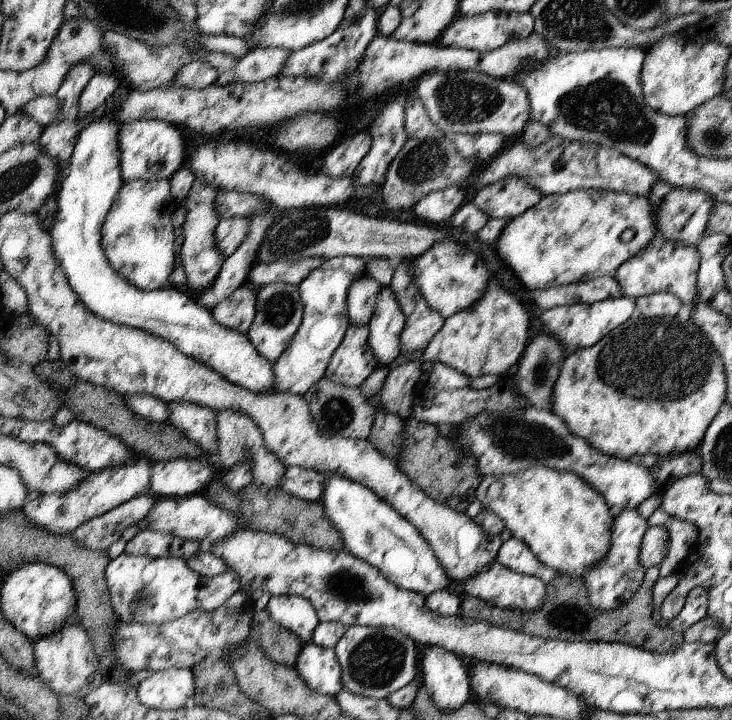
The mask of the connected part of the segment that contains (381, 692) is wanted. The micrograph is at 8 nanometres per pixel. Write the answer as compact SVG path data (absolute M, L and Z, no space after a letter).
M349 626L334 650L340 663L343 688L357 695L387 699L390 694L419 678L416 643L397 628Z

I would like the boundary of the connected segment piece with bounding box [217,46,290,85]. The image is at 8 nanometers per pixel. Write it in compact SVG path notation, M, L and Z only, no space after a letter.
M276 46L266 49L252 49L244 58L234 64L232 70L219 73L218 84L229 84L234 81L243 83L255 83L265 81L270 77L280 74L284 62L288 60L290 52Z

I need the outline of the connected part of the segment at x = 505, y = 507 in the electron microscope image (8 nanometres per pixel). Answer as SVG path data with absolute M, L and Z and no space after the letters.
M535 466L508 476L485 476L476 488L475 496L484 508L503 520L504 527L510 531L512 537L526 543L544 566L557 570L559 575L581 577L586 568L596 566L609 551L615 511L606 504L606 500L597 490L580 478L579 474Z

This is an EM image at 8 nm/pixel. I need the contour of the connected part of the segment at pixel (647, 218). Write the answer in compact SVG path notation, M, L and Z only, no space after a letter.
M592 189L544 196L536 206L507 220L495 249L500 260L531 291L614 275L620 264L642 252L656 236L652 201L626 192Z

